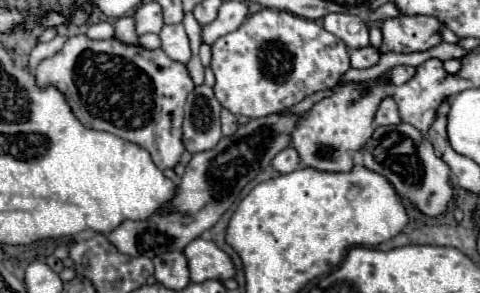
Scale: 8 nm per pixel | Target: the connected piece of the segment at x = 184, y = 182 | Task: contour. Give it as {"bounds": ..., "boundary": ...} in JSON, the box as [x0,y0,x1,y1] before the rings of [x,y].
{"bounds":[107,114,301,258],"boundary":[[[269,114],[263,118],[251,118],[247,124],[239,126],[233,136],[223,136],[213,150],[193,154],[191,162],[185,168],[177,194],[169,206],[169,214],[153,214],[147,222],[125,220],[113,232],[107,234],[107,240],[127,256],[147,256],[155,258],[157,254],[169,250],[183,250],[193,238],[199,238],[203,230],[209,230],[235,202],[241,188],[251,182],[259,172],[263,172],[275,154],[285,150],[291,144],[291,134],[297,128],[301,114]]]}

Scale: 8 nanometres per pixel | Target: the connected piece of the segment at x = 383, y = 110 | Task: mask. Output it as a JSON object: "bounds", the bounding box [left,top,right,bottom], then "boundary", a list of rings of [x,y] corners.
{"bounds":[373,98,401,126],"boundary":[[[383,98],[383,102],[379,104],[379,108],[375,112],[373,124],[383,126],[383,124],[397,124],[397,122],[401,122],[401,118],[399,118],[399,110],[397,110],[395,100],[393,98]]]}

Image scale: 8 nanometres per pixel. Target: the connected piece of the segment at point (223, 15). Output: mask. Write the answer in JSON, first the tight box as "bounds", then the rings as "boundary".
{"bounds":[203,2,241,44],"boundary":[[[223,2],[217,20],[211,22],[209,26],[203,26],[203,42],[213,44],[217,38],[237,30],[239,26],[241,26],[241,16],[237,16],[237,12],[227,12],[227,2]]]}

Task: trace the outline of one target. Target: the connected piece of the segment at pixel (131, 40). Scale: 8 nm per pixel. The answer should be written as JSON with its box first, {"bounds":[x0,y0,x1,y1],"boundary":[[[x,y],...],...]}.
{"bounds":[115,16,139,44],"boundary":[[[121,16],[115,22],[115,38],[125,42],[125,44],[137,44],[139,36],[135,32],[135,20],[133,16]]]}

